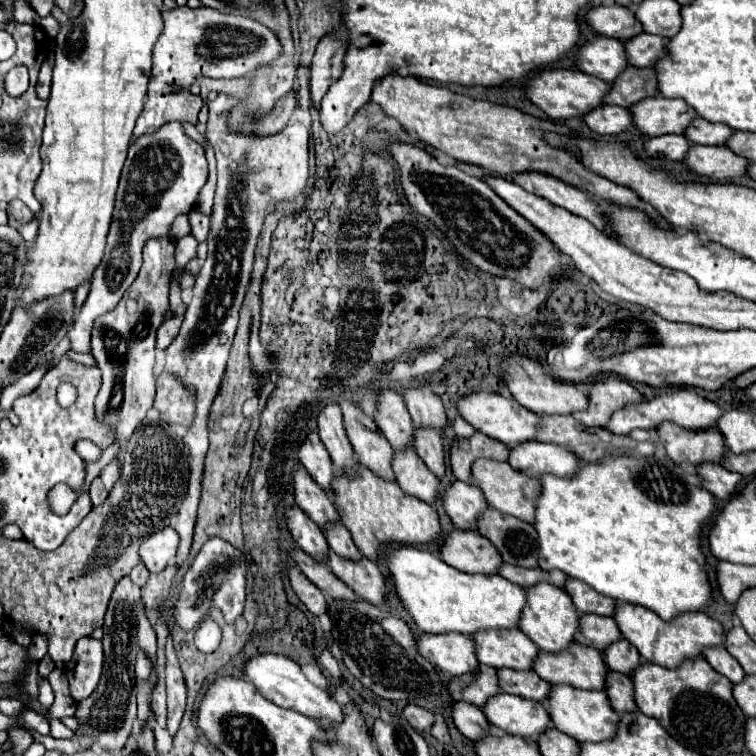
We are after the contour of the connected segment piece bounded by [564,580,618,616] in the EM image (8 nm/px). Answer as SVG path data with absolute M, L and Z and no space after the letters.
M568 580L564 590L568 590L568 594L572 596L576 610L580 610L584 614L612 616L618 606L616 600L612 600L604 594L598 594L594 588L588 588L588 584L584 584L580 580Z

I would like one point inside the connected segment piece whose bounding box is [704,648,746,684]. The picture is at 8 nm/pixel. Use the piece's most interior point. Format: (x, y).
(719, 659)

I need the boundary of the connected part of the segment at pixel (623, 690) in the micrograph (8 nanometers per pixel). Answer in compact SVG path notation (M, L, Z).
M610 672L608 684L606 684L606 694L612 702L612 708L616 708L618 714L638 712L638 706L636 706L636 700L634 700L634 682L628 674Z

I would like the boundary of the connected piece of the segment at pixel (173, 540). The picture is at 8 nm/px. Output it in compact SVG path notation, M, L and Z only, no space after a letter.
M166 526L144 540L140 546L140 558L146 564L150 572L160 572L168 566L168 562L174 560L176 548L178 548L178 532L172 526Z

